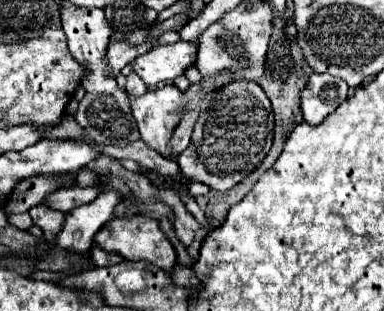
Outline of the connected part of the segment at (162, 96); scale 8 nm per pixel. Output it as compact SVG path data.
M166 84L142 96L128 96L142 140L162 156L170 156L168 142L176 128L174 112L178 112L178 96L182 96L182 92L174 84Z

